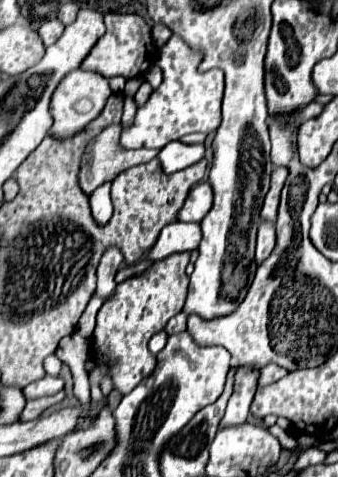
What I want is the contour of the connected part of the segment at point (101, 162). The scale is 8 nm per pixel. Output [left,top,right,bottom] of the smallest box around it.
[79,124,157,194]

